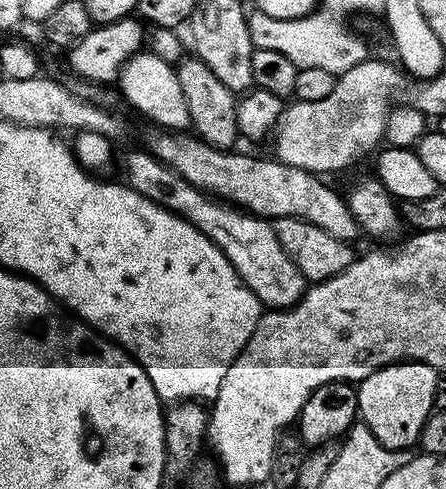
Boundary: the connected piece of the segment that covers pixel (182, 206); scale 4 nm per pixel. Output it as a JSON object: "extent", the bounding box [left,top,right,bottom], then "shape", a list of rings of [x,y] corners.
{"extent":[124,150,306,309],"shape":[[[146,150],[132,152],[124,160],[127,183],[146,198],[160,202],[177,216],[184,217],[222,250],[232,269],[240,276],[240,282],[249,293],[252,292],[268,304],[271,309],[289,308],[298,300],[306,284],[306,277],[300,267],[282,250],[278,234],[271,219],[245,212],[207,192],[155,160]]]}

